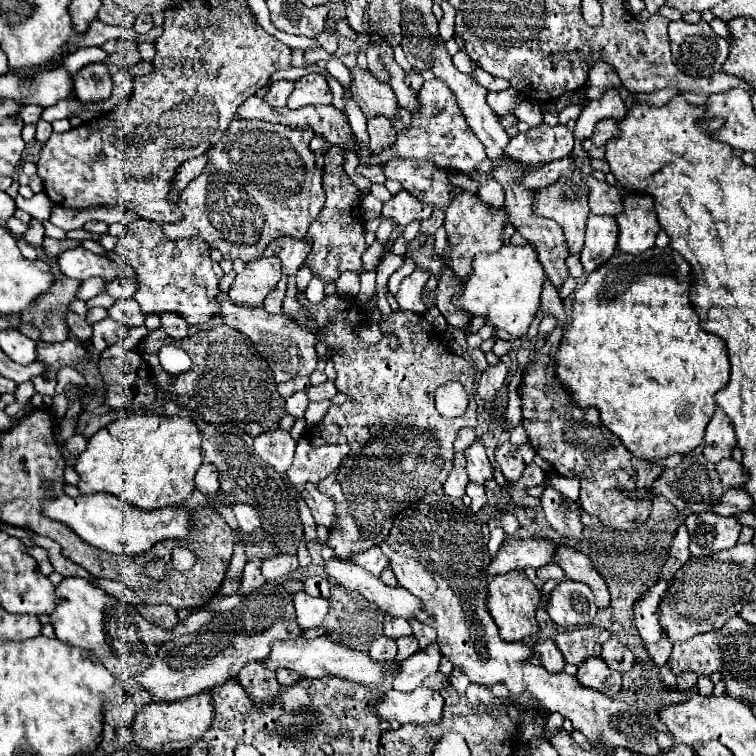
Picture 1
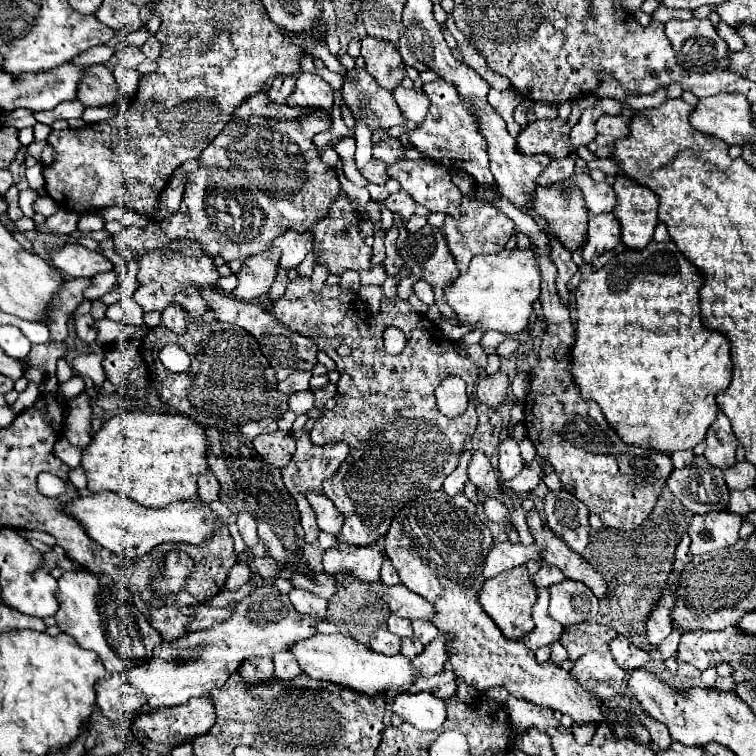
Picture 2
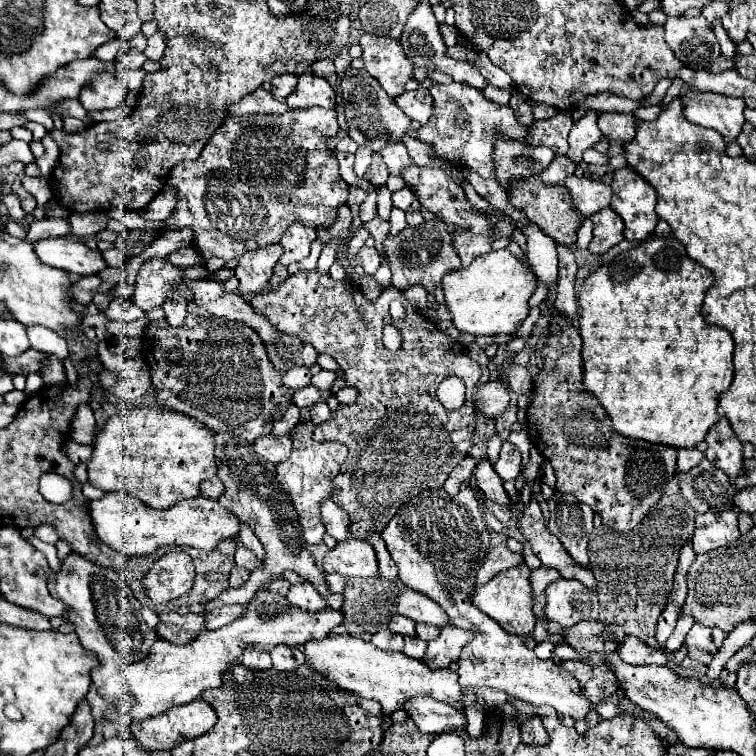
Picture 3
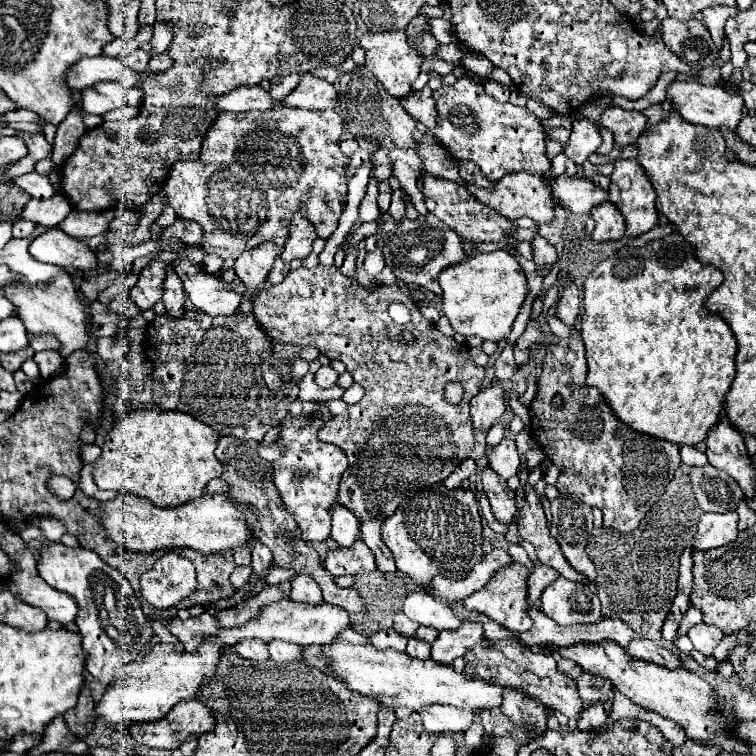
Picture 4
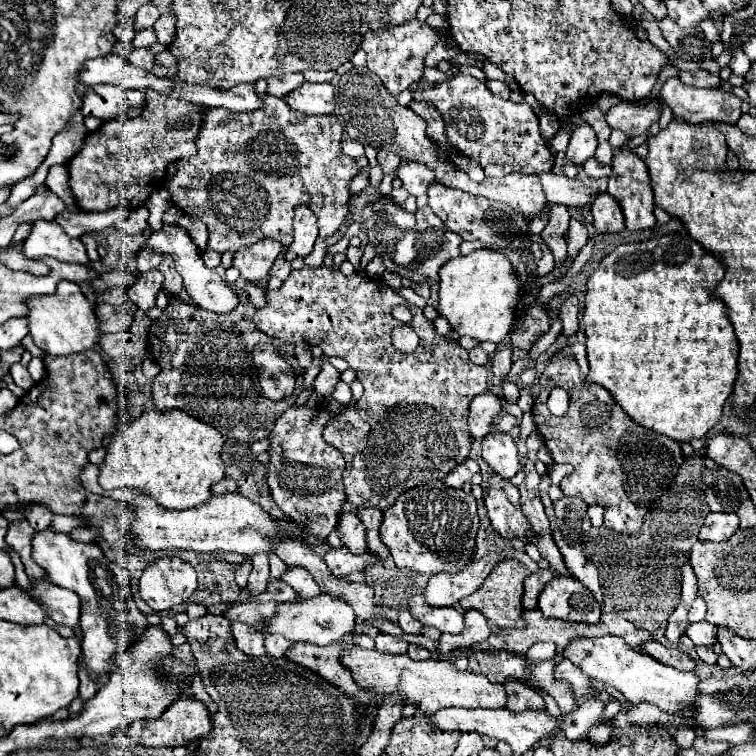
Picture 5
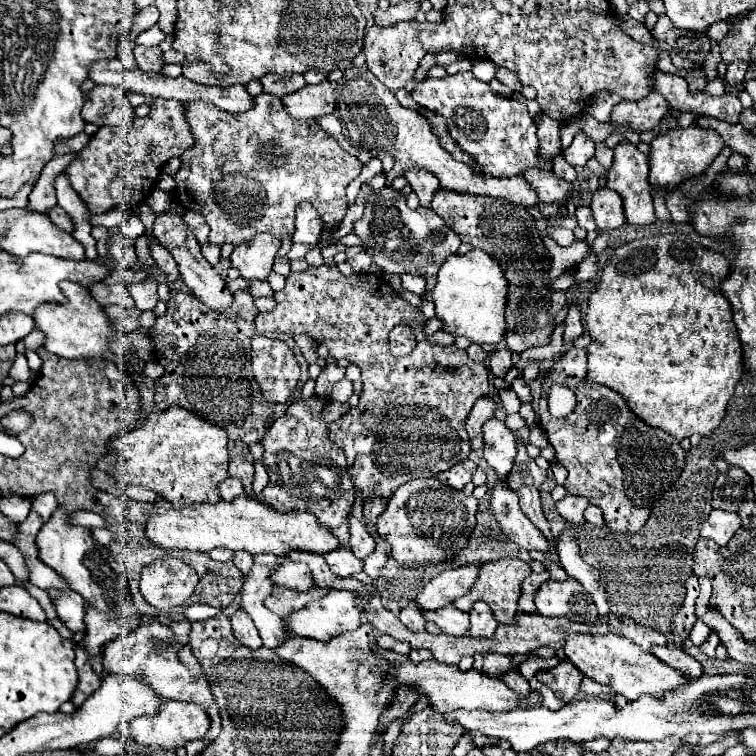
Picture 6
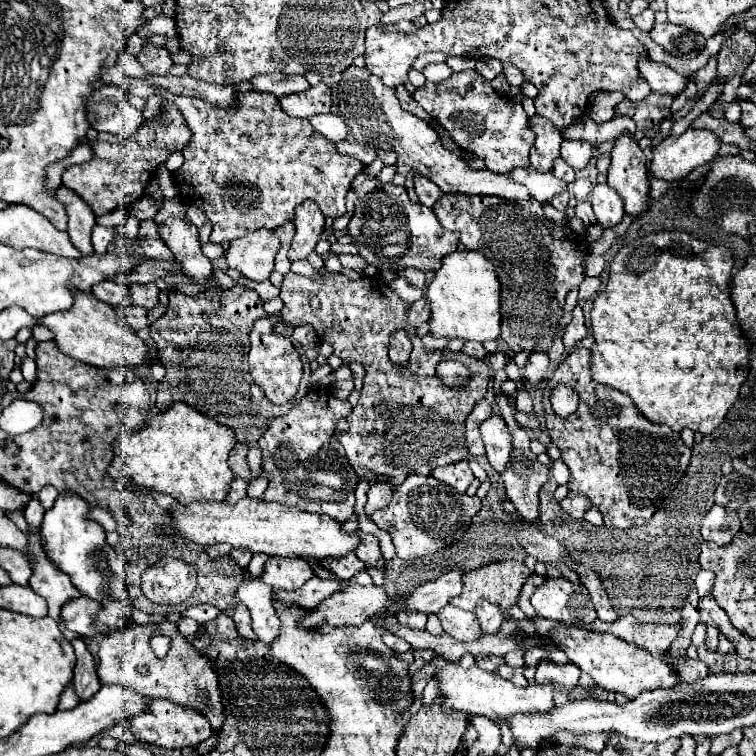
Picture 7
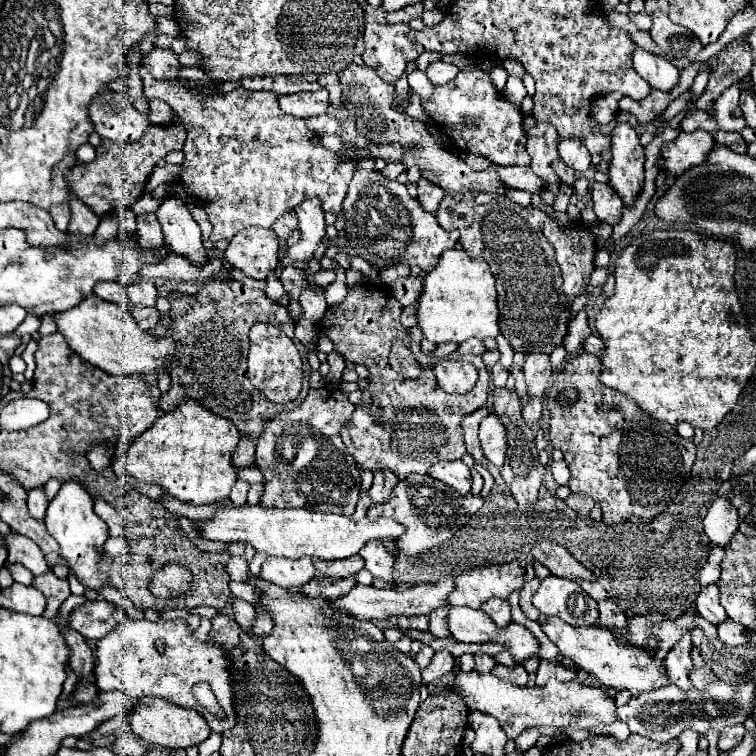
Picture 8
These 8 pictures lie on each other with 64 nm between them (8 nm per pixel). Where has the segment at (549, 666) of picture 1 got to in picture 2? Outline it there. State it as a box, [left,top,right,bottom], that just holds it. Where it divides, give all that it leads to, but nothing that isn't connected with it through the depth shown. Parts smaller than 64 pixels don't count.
[548,642,566,666]

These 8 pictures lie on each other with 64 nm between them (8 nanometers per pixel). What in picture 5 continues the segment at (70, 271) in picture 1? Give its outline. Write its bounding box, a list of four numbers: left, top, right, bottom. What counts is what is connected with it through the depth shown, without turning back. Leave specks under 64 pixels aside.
[24,220,90,264]

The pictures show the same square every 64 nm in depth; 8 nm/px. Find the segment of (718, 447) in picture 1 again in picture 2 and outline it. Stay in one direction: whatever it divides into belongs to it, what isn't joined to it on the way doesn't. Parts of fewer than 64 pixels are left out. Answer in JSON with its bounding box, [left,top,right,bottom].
[704,412,738,468]

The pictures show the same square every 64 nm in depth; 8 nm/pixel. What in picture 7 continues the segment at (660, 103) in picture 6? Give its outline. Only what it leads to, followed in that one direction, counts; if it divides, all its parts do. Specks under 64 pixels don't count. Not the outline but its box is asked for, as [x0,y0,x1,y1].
[616,92,672,130]

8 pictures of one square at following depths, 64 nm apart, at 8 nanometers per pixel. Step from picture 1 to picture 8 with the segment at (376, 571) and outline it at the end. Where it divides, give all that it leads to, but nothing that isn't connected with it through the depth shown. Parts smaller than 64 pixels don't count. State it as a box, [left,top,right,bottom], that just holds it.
[314,554,364,578]

